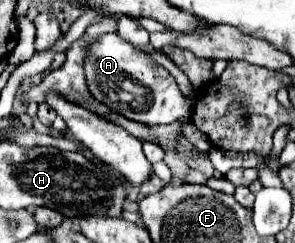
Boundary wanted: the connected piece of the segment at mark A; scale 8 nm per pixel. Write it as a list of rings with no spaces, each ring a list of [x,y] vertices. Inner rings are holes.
[[[103,33],[99,39],[91,41],[87,45],[83,69],[85,69],[89,93],[99,103],[107,105],[111,111],[117,111],[127,119],[139,123],[173,123],[181,117],[191,115],[193,97],[181,95],[171,73],[161,65],[157,65],[149,57],[149,53],[135,49],[119,33]],[[129,83],[135,83],[131,87],[131,93],[127,91]]]

